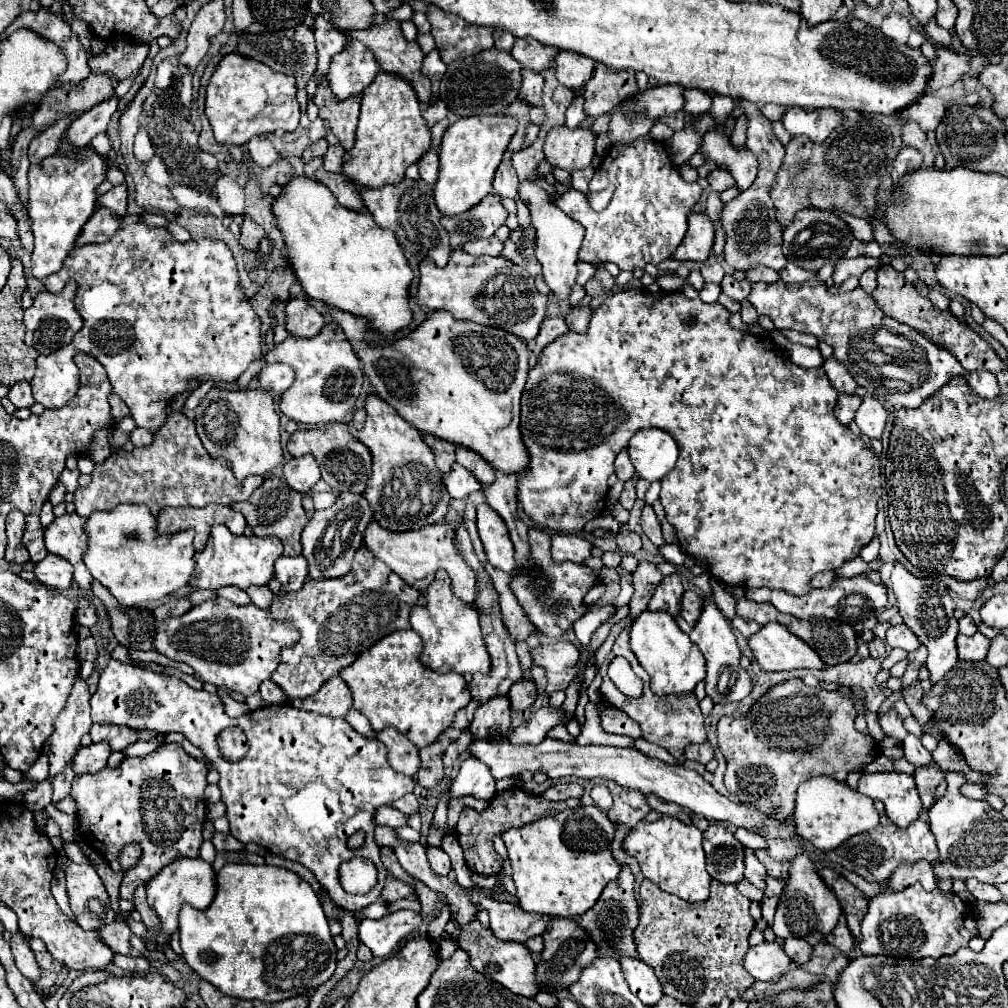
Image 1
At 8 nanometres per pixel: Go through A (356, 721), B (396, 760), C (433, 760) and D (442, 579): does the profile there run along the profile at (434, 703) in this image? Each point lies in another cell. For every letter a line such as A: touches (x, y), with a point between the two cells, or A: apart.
A: touches (365, 718)
B: touches (400, 733)
C: touches (443, 729)
D: touches (422, 661)

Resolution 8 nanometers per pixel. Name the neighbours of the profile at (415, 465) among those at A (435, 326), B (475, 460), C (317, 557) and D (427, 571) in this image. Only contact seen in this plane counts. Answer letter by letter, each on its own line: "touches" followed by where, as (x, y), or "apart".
A: touches (398, 413)
B: apart
C: touches (369, 505)
D: touches (403, 530)

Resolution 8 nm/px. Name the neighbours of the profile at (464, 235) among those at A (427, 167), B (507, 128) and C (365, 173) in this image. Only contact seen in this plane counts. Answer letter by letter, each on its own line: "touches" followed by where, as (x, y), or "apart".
A: apart
B: touches (468, 208)
C: apart

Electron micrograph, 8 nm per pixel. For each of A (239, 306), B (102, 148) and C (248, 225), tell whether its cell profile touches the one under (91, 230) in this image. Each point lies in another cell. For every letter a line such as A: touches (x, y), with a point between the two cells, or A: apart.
A: touches (98, 242)
B: apart
C: apart

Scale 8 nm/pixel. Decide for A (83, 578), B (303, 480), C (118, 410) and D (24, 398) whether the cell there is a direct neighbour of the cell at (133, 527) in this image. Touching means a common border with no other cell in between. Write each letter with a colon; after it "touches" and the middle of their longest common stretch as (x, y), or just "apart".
A: touches (86, 551)
B: apart
C: apart
D: apart

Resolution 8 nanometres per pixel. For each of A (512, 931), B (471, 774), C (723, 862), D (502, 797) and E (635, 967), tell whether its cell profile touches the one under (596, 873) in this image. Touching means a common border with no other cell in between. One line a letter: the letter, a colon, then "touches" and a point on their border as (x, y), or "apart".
A: touches (534, 912)
B: apart
C: apart
D: touches (524, 824)
E: apart

